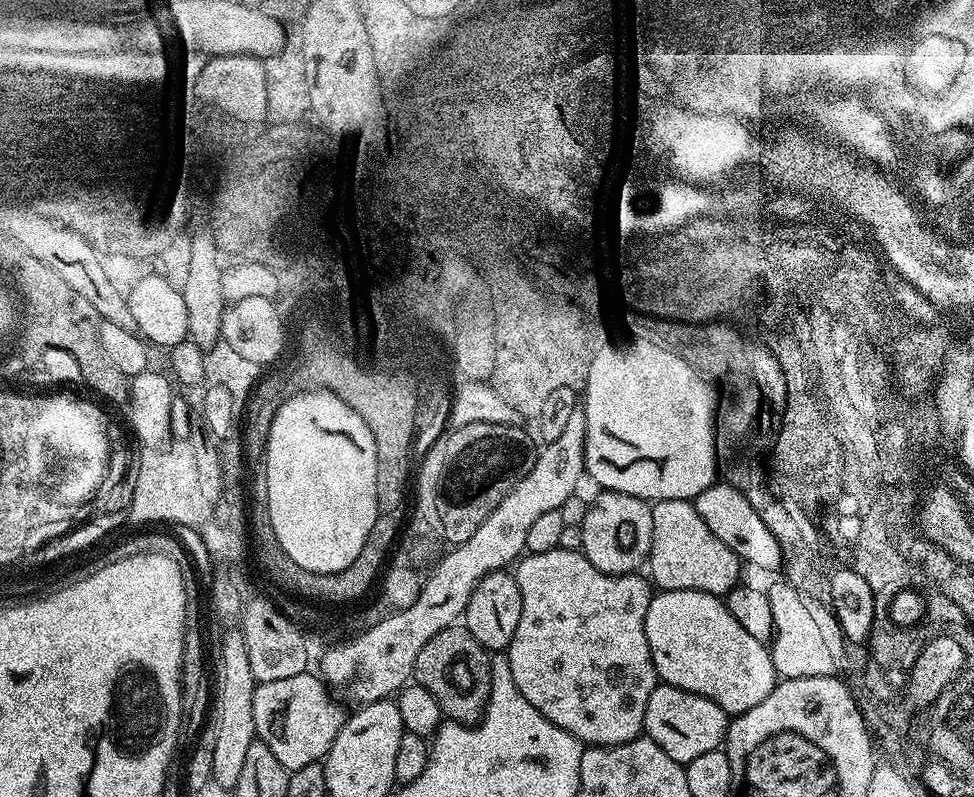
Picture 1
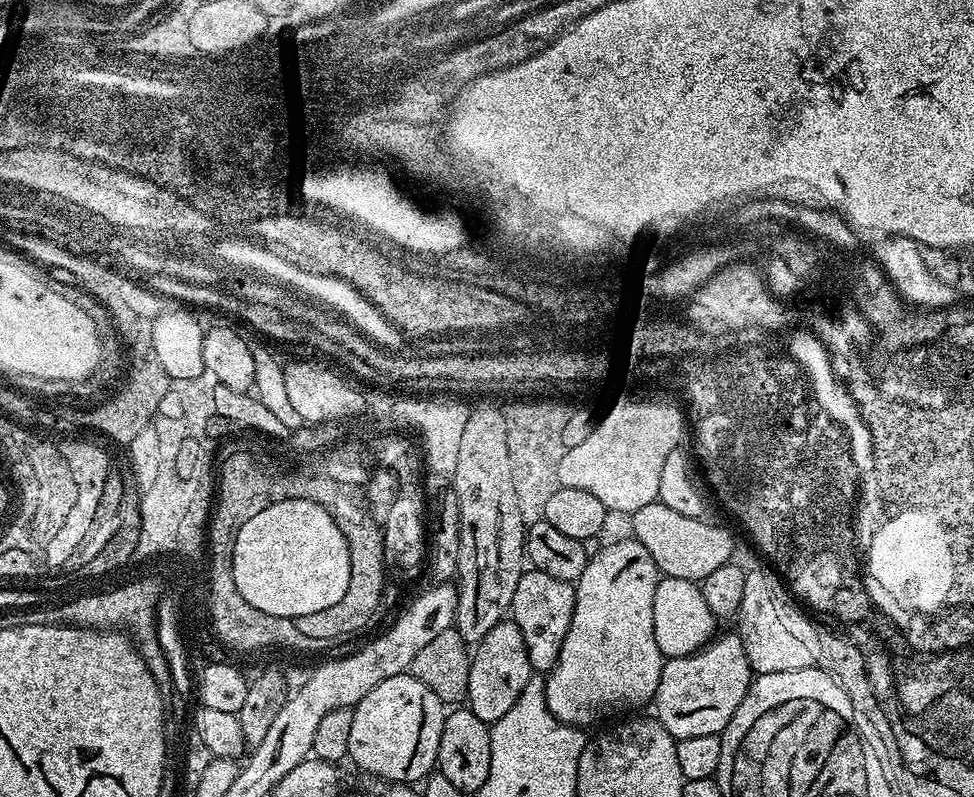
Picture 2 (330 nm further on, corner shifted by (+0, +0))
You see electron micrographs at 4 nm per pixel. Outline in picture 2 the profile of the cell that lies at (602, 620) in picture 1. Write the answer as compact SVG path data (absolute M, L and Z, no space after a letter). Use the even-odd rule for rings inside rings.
M525 570L522 578L518 578L518 590L514 590L510 616L522 630L533 673L547 674L556 665L566 630L570 630L575 605L576 589L567 580L550 578L550 574L535 570Z

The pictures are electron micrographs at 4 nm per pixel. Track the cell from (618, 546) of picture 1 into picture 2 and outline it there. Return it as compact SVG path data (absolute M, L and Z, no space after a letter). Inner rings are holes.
M627 539L605 543L601 552L589 559L586 570L582 570L579 580L575 581L576 605L570 630L566 630L556 665L544 680L546 706L554 718L564 724L589 726L599 716L628 712L655 701L666 659L658 650L658 642L654 642L654 590L662 573L642 542Z

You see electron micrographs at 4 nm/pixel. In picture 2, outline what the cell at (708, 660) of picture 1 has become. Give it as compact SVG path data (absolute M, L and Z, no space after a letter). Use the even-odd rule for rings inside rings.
M664 576L654 590L654 642L666 658L697 652L717 635L718 619L706 606L699 583Z

